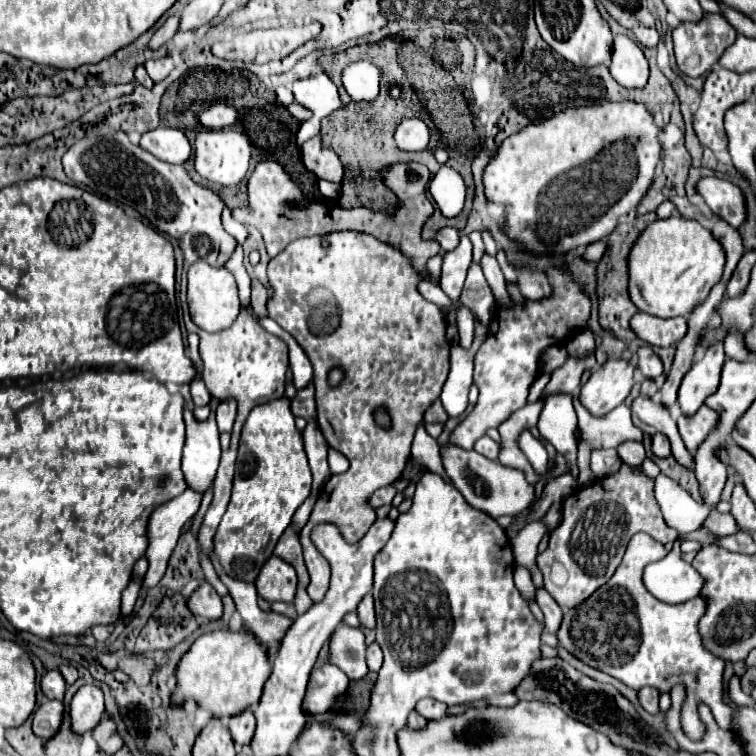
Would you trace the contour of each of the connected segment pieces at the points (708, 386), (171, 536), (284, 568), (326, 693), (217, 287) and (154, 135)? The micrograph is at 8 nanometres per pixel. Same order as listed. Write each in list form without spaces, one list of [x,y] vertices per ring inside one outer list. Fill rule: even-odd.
[[[720,341],[712,343],[700,361],[696,361],[690,371],[684,375],[680,391],[678,391],[678,405],[686,415],[698,411],[712,391],[716,391],[720,383],[720,369],[726,361],[724,347]]]
[[[186,489],[182,495],[166,501],[166,503],[162,503],[160,507],[156,507],[156,511],[152,513],[150,523],[148,523],[147,527],[148,543],[150,545],[148,545],[145,553],[149,566],[143,578],[143,585],[147,588],[155,587],[163,578],[169,559],[172,557],[172,551],[174,551],[174,547],[176,547],[176,543],[178,543],[178,539],[182,535],[182,529],[194,517],[194,513],[198,511],[200,501],[202,501],[202,497],[196,495],[196,491],[188,491]]]
[[[272,555],[272,559],[268,559],[260,569],[260,575],[256,577],[254,585],[258,595],[270,603],[292,603],[296,593],[296,571],[290,563]]]
[[[324,663],[322,667],[312,669],[306,697],[304,697],[304,711],[306,715],[320,715],[332,707],[338,697],[346,695],[348,691],[348,677],[332,663]]]
[[[196,261],[188,271],[188,307],[194,325],[208,333],[216,333],[224,327],[230,327],[236,315],[240,313],[240,299],[234,275],[226,267],[210,267],[204,261]]]
[[[160,125],[154,131],[142,135],[142,147],[150,151],[160,161],[168,161],[174,165],[182,165],[190,159],[192,147],[186,135],[180,129]]]

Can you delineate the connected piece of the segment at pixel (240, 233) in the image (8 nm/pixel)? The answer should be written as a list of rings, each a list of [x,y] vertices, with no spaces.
[[[226,207],[224,213],[222,213],[222,225],[224,225],[224,229],[238,241],[238,245],[242,245],[242,243],[248,239],[248,227],[242,225],[242,223],[238,223],[238,221],[234,221],[228,207]]]

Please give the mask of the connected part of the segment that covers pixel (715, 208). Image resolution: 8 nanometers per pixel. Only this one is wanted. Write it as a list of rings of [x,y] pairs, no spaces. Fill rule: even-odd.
[[[706,177],[696,183],[696,193],[704,199],[710,211],[722,221],[726,221],[730,227],[742,225],[746,217],[744,197],[734,183],[718,177]]]

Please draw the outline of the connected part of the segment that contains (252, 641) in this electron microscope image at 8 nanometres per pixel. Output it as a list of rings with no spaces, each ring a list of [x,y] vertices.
[[[216,629],[200,635],[190,651],[182,657],[178,667],[180,687],[174,693],[174,703],[182,705],[186,699],[194,699],[202,709],[214,717],[226,719],[244,709],[250,709],[260,701],[262,687],[272,673],[268,649],[246,629],[230,631]]]

